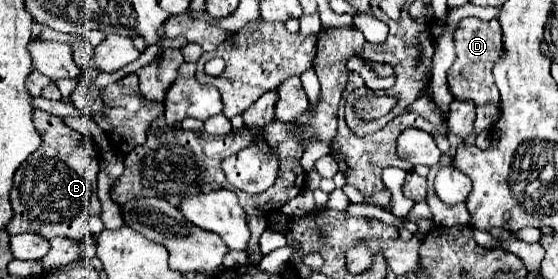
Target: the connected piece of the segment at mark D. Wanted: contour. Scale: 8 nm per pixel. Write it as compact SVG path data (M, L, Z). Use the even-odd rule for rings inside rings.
M465 17L457 23L453 33L455 39L455 61L447 71L447 85L455 99L473 101L475 105L485 105L489 101L499 101L499 91L493 83L491 69L503 53L501 25L499 21L481 21L477 17Z

